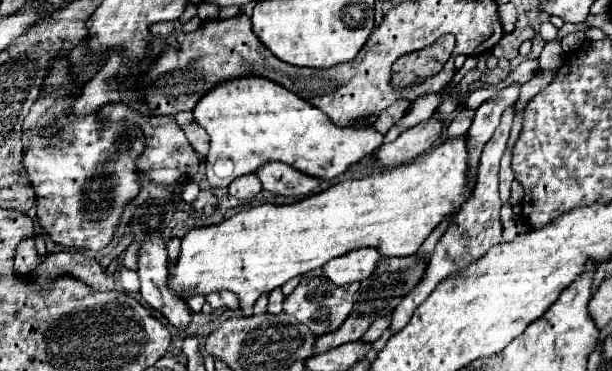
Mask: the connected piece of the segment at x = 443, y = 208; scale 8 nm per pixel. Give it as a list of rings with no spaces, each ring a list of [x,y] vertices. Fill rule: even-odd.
[[[466,136],[456,140],[444,140],[434,146],[426,156],[410,164],[402,164],[382,174],[372,174],[362,180],[344,180],[330,186],[324,192],[308,196],[300,202],[278,206],[262,204],[242,210],[220,224],[196,226],[182,238],[180,254],[172,266],[168,266],[168,286],[172,294],[188,300],[194,294],[208,296],[210,292],[229,290],[238,294],[244,316],[252,314],[252,304],[264,292],[270,292],[294,276],[308,274],[322,268],[336,256],[342,256],[360,246],[376,246],[382,256],[412,256],[428,234],[442,222],[444,216],[456,212],[470,196],[466,188]]]

